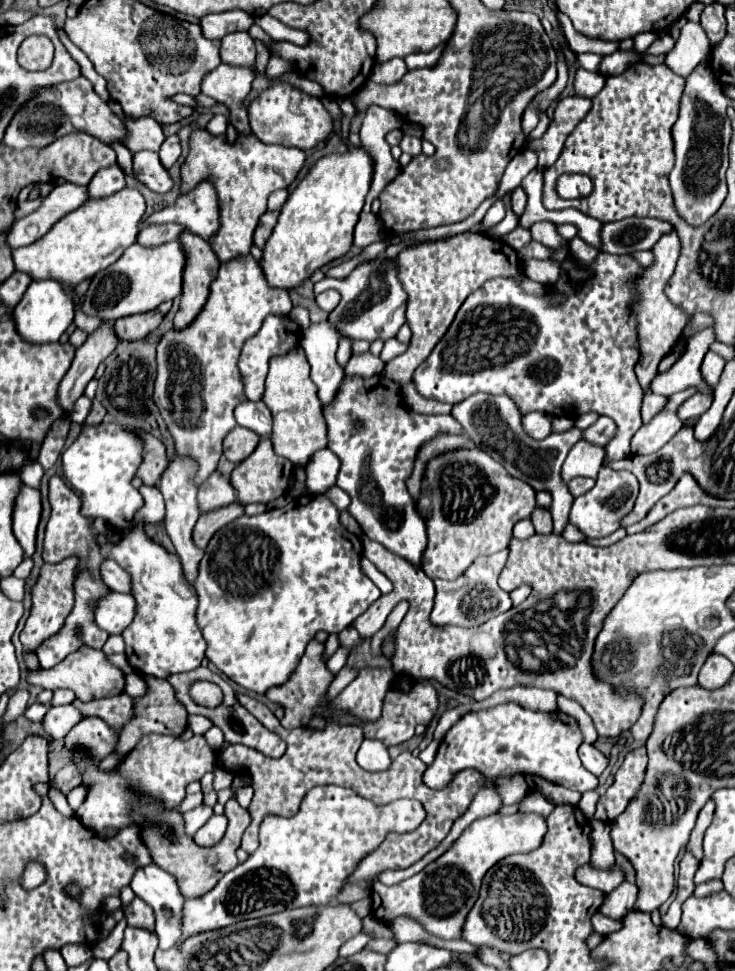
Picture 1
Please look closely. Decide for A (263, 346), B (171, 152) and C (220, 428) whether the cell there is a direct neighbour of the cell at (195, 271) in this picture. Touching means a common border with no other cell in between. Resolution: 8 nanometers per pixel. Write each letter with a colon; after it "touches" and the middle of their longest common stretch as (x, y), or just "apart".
A: apart
B: apart
C: touches (202, 305)

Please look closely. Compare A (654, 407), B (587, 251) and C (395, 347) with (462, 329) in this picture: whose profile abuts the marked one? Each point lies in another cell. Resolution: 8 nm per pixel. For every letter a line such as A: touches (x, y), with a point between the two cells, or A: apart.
A: touches (640, 408)
B: touches (580, 263)
C: apart

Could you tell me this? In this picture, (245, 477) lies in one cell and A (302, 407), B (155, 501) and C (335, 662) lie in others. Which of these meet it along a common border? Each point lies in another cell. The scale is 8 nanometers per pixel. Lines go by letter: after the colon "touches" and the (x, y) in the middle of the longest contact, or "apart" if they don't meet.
A: touches (279, 455)
B: apart
C: apart

